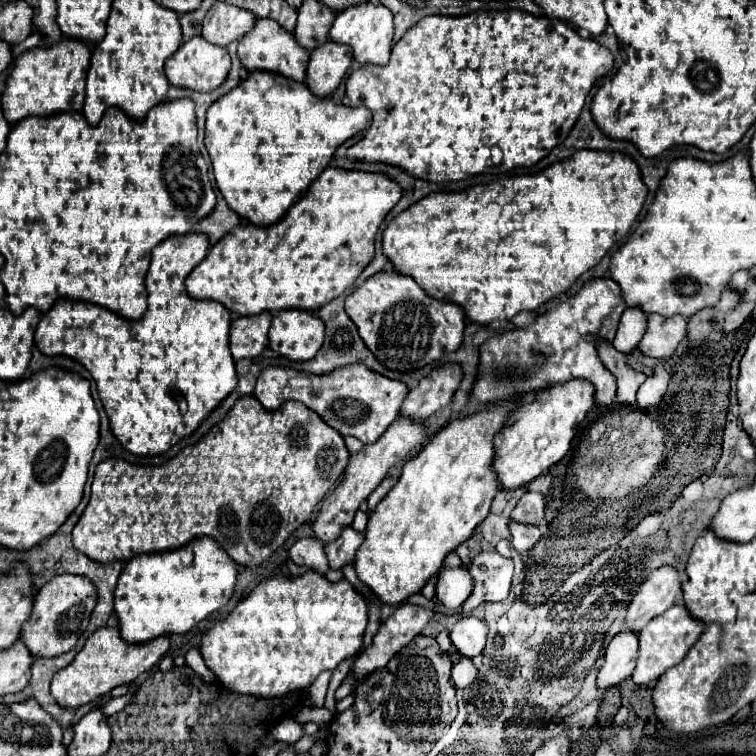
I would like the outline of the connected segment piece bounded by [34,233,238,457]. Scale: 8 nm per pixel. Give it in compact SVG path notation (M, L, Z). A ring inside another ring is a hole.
M190 233L190 235L172 235L170 239L162 241L158 247L154 247L152 251L152 263L150 263L150 269L148 269L148 275L146 275L146 287L148 287L148 311L144 313L142 319L138 321L128 321L128 319L122 319L118 317L116 313L108 311L108 309L102 309L94 303L84 303L84 301L72 301L72 299L60 299L48 313L42 315L40 319L40 325L38 325L38 331L34 335L34 343L36 347L40 349L42 355L66 355L74 361L78 361L80 365L84 365L92 379L96 381L96 387L98 387L98 395L100 395L100 401L104 405L104 411L110 419L110 429L112 433L116 435L118 443L134 453L134 455L140 455L140 457L146 457L146 455L160 455L160 453L166 453L172 445L176 445L180 439L192 435L200 423L236 389L236 369L234 369L234 359L228 351L228 331L230 331L230 313L226 311L226 307L214 303L214 301L196 301L196 299L190 299L186 295L186 287L184 287L184 281L188 277L188 273L206 257L208 253L208 237L202 235L202 233ZM186 405L186 415L180 413L180 407Z

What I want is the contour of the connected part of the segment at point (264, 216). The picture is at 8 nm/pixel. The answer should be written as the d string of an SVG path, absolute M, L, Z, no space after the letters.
M250 73L236 89L218 99L206 113L206 149L212 159L216 185L228 207L256 227L278 223L310 187L310 183L328 167L334 151L346 139L364 131L370 125L368 109L352 109L336 105L332 99L320 99L310 93L304 83L294 83L276 73Z

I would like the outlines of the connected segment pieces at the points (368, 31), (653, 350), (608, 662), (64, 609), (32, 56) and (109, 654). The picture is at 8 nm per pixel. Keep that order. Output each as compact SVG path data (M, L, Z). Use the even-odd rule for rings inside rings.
M374 1L364 3L362 7L348 7L346 11L338 13L330 29L330 39L348 45L352 49L354 61L358 61L360 65L386 65L392 49L392 35L394 21L390 11L386 11L386 7Z
M648 315L648 329L636 345L644 357L664 359L670 357L680 341L686 337L686 319L680 315L662 317Z
M618 633L604 653L604 663L598 671L596 687L606 691L610 687L618 687L626 679L630 679L634 671L634 659L638 655L638 635Z
M58 575L50 579L34 597L32 615L20 629L20 639L34 657L58 657L74 649L78 637L86 631L90 613L96 603L96 591L88 579L78 575Z
M62 37L52 47L36 47L22 53L14 61L14 69L6 79L2 93L2 111L10 125L26 117L50 117L66 111L82 111L84 81L90 65L90 47L84 41Z
M102 627L94 631L84 647L78 651L74 661L58 671L52 679L52 695L56 703L64 709L78 709L88 703L96 703L102 695L108 695L118 685L132 683L138 675L150 671L168 651L170 641L168 637L154 639L150 643L142 643L138 647L130 647L130 643L122 643L118 639L118 627Z

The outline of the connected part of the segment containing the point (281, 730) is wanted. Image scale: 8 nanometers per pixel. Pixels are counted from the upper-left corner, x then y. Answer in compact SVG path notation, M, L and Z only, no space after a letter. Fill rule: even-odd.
M284 719L284 721L278 721L272 727L272 735L274 735L276 741L294 745L304 735L304 725L298 723L298 721L294 721L294 719Z

